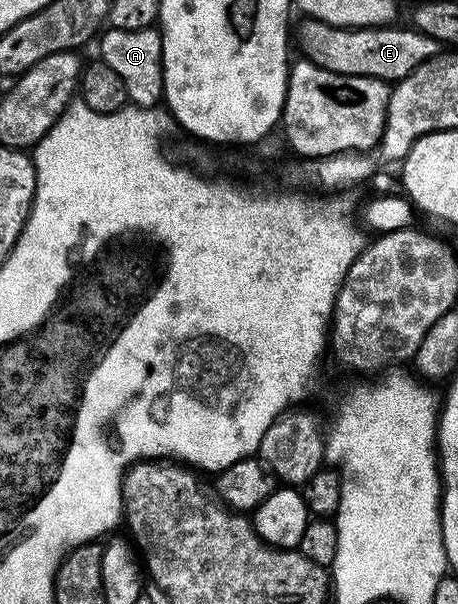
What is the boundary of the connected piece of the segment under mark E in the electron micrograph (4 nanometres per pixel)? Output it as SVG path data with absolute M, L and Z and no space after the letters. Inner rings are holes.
M307 16L299 27L294 27L293 42L299 45L299 54L308 58L317 68L337 72L341 76L365 76L388 84L399 82L413 68L425 64L441 52L441 44L433 36L416 28L388 24L386 26L334 26L325 18Z

